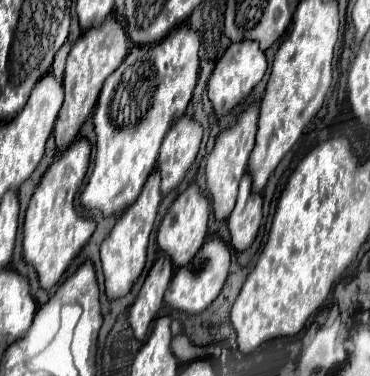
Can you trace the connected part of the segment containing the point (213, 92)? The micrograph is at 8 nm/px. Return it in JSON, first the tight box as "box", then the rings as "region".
{"box":[208,40,268,114],"region":[[[244,40],[244,42],[236,42],[230,44],[224,52],[224,56],[218,60],[210,80],[208,80],[208,98],[214,106],[216,114],[228,114],[240,100],[244,100],[252,88],[262,80],[264,72],[266,72],[268,64],[266,64],[266,56],[264,52],[258,48],[256,42]]]}

